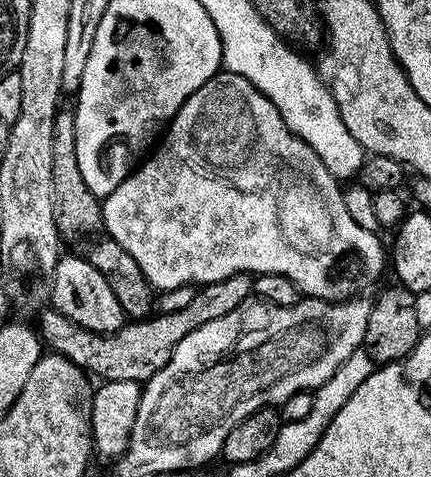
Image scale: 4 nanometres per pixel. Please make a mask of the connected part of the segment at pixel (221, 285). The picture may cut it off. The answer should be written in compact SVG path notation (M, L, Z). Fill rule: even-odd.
M231 273L226 279L215 281L209 285L199 286L197 293L185 305L172 309L169 313L157 312L143 319L129 320L118 331L113 333L95 333L84 327L78 327L66 315L57 309L45 308L38 320L38 332L53 353L60 353L70 363L84 370L93 378L100 377L105 381L149 381L174 355L178 343L190 335L202 323L210 323L210 319L222 319L226 311L234 311L242 302L249 300L254 293L254 277L250 273Z

